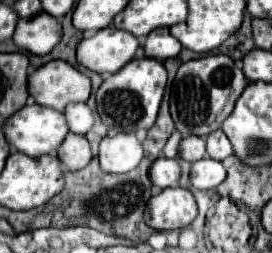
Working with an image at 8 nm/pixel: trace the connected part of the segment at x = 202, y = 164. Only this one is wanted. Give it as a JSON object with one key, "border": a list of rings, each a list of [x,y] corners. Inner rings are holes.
{"border":[[[202,158],[192,164],[190,182],[198,190],[216,188],[218,184],[224,182],[224,178],[226,178],[226,168],[222,166],[222,162],[216,162],[212,158]]]}

